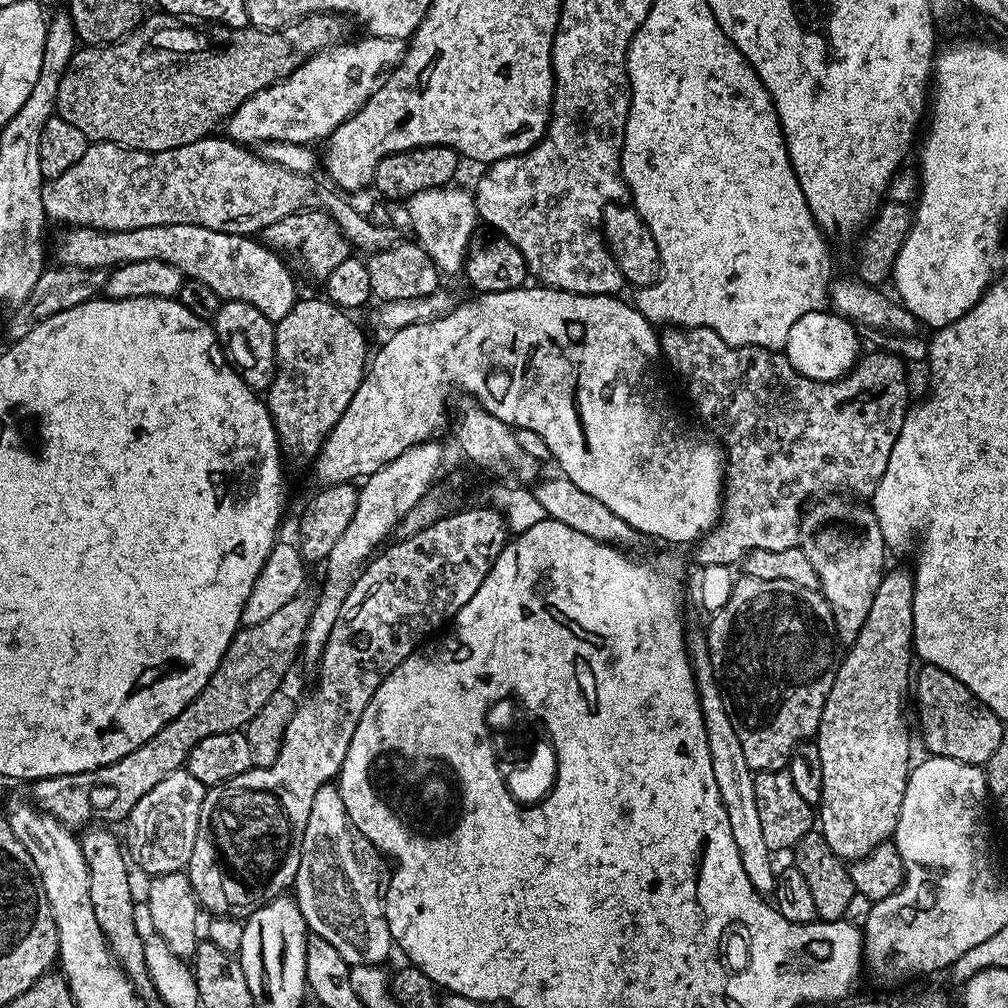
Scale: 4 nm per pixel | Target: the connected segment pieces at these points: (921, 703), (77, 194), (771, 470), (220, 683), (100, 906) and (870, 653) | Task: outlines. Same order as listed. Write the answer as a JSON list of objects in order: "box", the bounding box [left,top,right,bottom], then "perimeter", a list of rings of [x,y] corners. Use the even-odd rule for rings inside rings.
[{"box":[914,664,1006,765],"perimeter":[[[924,664],[921,669],[921,672],[917,676],[915,673],[914,676],[914,696],[916,692],[916,708],[920,711],[924,744],[929,748],[927,751],[933,756],[954,758],[958,762],[987,765],[994,750],[998,750],[998,742],[1002,742],[1002,734],[1006,731],[1005,721],[1000,720],[998,714],[994,714],[994,710],[990,710],[990,706],[983,704],[966,686],[962,686],[962,682],[954,678],[954,674],[946,674],[946,670],[933,664]]]},{"box":[44,136,397,253],"perimeter":[[[205,136],[198,142],[161,152],[89,143],[86,154],[66,174],[58,174],[58,178],[45,183],[44,215],[49,221],[61,220],[64,226],[97,228],[103,232],[193,224],[226,234],[252,236],[263,233],[283,216],[316,208],[328,212],[353,249],[361,253],[381,252],[397,243],[395,227],[374,226],[363,211],[348,204],[347,195],[316,180],[315,175],[294,174],[294,170],[263,160],[243,144],[218,137]]]},{"box":[659,326,910,565],"perimeter":[[[668,326],[659,333],[660,351],[663,359],[680,375],[696,412],[720,435],[719,443],[726,449],[726,467],[724,469],[724,495],[722,497],[722,515],[718,523],[709,532],[700,537],[696,548],[697,565],[727,564],[739,565],[744,555],[750,550],[790,550],[800,542],[800,521],[806,505],[821,494],[847,494],[852,498],[870,498],[882,478],[886,474],[886,462],[890,462],[890,450],[894,450],[894,442],[898,442],[898,434],[902,430],[902,422],[910,407],[908,400],[908,376],[904,373],[904,364],[892,352],[868,352],[857,359],[852,369],[836,380],[815,380],[806,378],[788,360],[783,351],[770,348],[733,348],[718,334],[709,328],[681,328]]]},{"box":[31,595,316,830],"perimeter":[[[308,595],[290,598],[286,606],[281,606],[271,618],[266,618],[266,622],[258,622],[258,626],[241,627],[230,642],[218,670],[214,670],[210,682],[206,682],[196,699],[191,700],[169,724],[162,726],[154,738],[142,742],[138,750],[130,750],[126,758],[118,758],[118,762],[113,764],[89,772],[35,781],[31,785],[32,803],[73,830],[97,822],[112,822],[108,820],[127,821],[130,810],[138,806],[138,798],[142,798],[142,794],[150,794],[150,790],[154,790],[154,786],[158,786],[166,774],[181,771],[188,763],[190,750],[194,750],[202,738],[243,729],[254,714],[258,714],[258,710],[262,710],[262,706],[266,706],[266,702],[281,691],[283,684],[280,683],[284,675],[301,655],[304,631],[316,605],[316,596]]]},{"box":[79,826,158,1002],"perimeter":[[[92,826],[79,837],[80,846],[87,853],[88,881],[90,882],[90,902],[94,902],[94,918],[102,926],[102,934],[108,939],[120,968],[128,976],[128,981],[140,993],[141,1000],[151,1002],[157,999],[158,993],[152,984],[150,974],[144,961],[144,939],[134,926],[134,906],[137,901],[132,897],[132,884],[128,881],[130,860],[122,847],[119,835],[111,832],[108,826]]]},{"box":[814,571,914,862],"perimeter":[[[885,571],[882,582],[874,594],[874,603],[870,606],[870,614],[866,614],[866,622],[862,622],[862,630],[854,643],[847,645],[845,654],[839,661],[834,678],[834,686],[830,686],[830,694],[826,698],[826,706],[822,710],[820,725],[814,737],[814,743],[818,746],[818,758],[822,762],[822,798],[818,805],[818,830],[826,838],[826,846],[834,850],[834,854],[845,862],[860,860],[868,856],[880,843],[886,843],[893,839],[896,823],[902,810],[902,798],[906,794],[908,774],[910,771],[910,759],[908,760],[908,728],[904,725],[904,695],[910,692],[910,672],[908,667],[914,661],[914,645],[912,642],[912,623],[914,622],[914,582],[913,573]]]}]

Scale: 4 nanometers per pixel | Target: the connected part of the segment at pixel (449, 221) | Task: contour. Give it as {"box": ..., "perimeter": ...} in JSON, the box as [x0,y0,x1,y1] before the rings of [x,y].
{"box":[406,187,478,274],"perimeter":[[[456,187],[422,190],[406,200],[408,216],[412,219],[413,230],[416,231],[415,239],[426,250],[426,254],[430,254],[434,266],[444,274],[459,273],[463,269],[468,243],[478,230],[475,195],[469,189],[467,192],[464,188]]]}

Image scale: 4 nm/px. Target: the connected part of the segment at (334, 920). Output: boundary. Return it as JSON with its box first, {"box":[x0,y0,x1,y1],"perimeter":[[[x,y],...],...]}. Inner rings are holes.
{"box":[294,782,394,966],"perimeter":[[[332,782],[324,784],[322,790],[318,790],[318,794],[314,794],[314,806],[310,806],[310,822],[306,822],[306,834],[302,838],[302,854],[300,855],[300,865],[298,866],[298,874],[296,875],[296,883],[294,885],[294,899],[296,905],[302,910],[302,918],[307,922],[309,929],[315,935],[321,936],[326,942],[330,942],[330,946],[334,946],[334,950],[338,950],[340,957],[350,966],[353,964],[383,965],[385,963],[384,959],[391,952],[394,952],[392,935],[386,922],[384,901],[382,899],[382,876],[380,880],[380,871],[384,868],[383,862],[385,863],[381,853],[377,852],[375,846],[350,822],[350,818],[346,814],[346,806],[342,804],[342,794],[339,787]]]}

